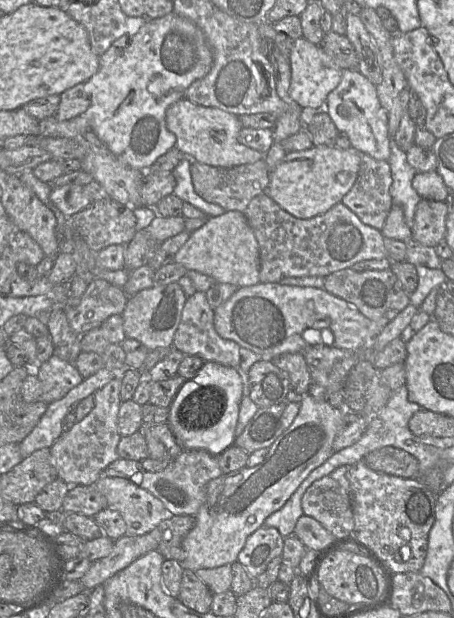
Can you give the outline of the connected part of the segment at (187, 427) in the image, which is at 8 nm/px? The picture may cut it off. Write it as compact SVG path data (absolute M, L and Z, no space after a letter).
M206 361L193 378L184 381L170 408L168 424L176 443L179 441L184 450L203 449L215 456L235 445L235 428L239 417L242 395L249 396L248 373L246 374L240 366L233 368Z

